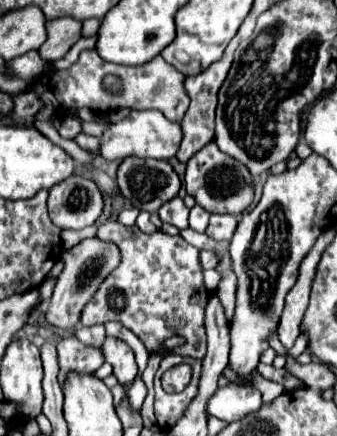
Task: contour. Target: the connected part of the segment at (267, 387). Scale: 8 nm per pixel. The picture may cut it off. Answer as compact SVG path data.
M252 371L252 375L254 375L254 387L262 393L262 399L264 399L264 401L276 399L280 393L284 393L284 387L282 387L282 385L278 385L278 383L274 383L274 381L268 381L268 379L260 377L256 371Z

